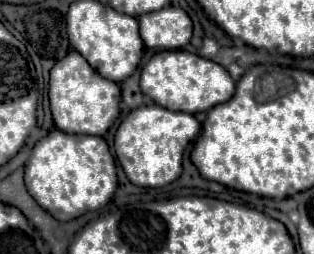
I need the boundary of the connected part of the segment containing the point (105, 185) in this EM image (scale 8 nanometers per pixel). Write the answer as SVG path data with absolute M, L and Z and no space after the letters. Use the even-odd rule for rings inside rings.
M55 128L35 144L35 148L31 152L31 158L25 166L25 186L41 208L45 208L53 218L67 222L67 220L83 216L85 212L99 210L101 206L105 206L113 198L115 188L117 188L115 160L113 160L111 152L109 152L109 146L103 138L65 134L65 132Z

